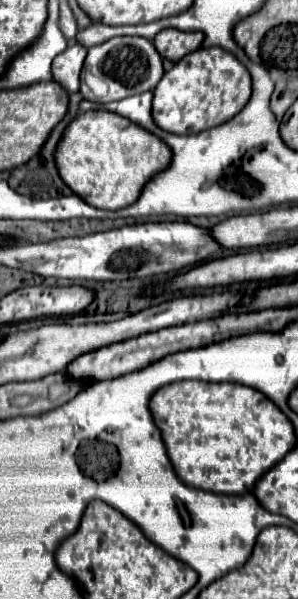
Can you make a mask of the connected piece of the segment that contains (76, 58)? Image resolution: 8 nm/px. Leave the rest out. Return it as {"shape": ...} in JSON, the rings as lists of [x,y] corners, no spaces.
{"shape":[[[74,43],[62,55],[58,55],[52,63],[54,81],[62,85],[68,93],[78,93],[80,69],[82,69],[86,51],[88,51],[86,47],[78,47],[78,43]]]}

